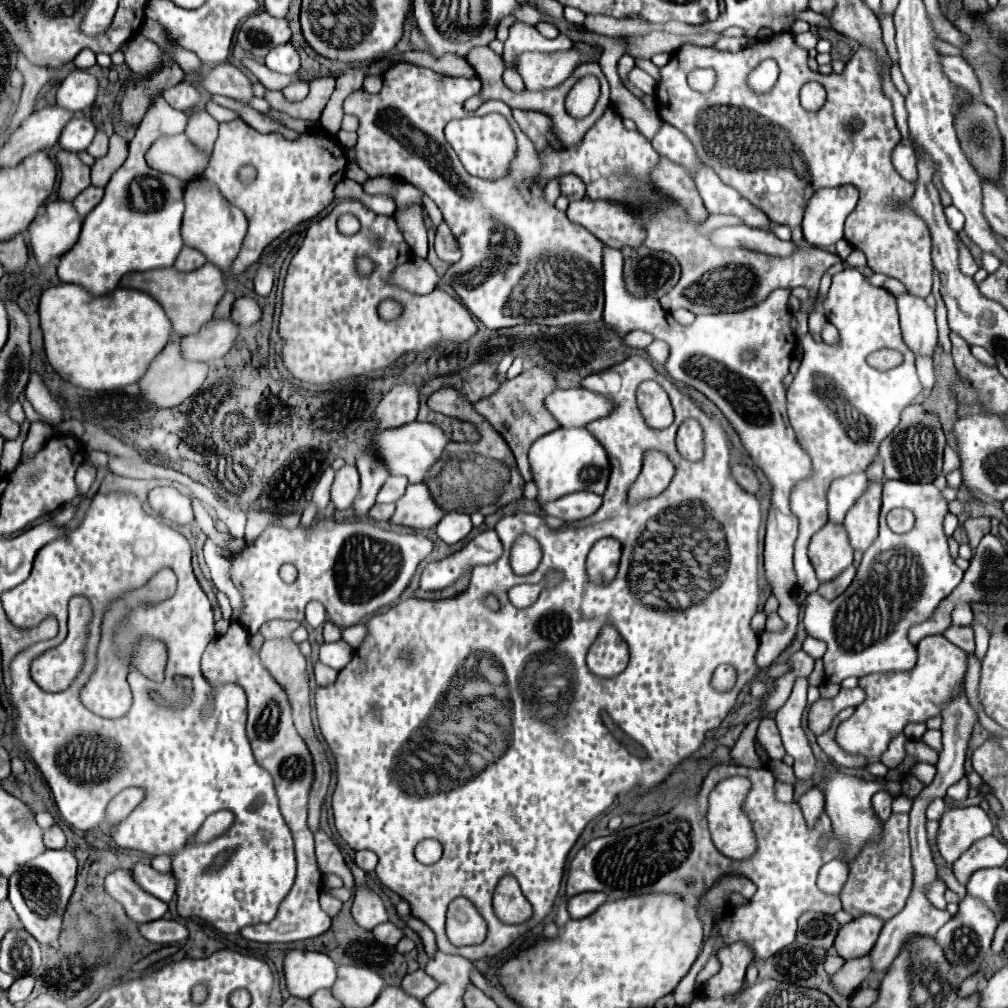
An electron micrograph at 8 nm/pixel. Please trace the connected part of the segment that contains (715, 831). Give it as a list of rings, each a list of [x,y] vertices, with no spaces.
[[[731,777],[719,782],[713,790],[713,806],[707,811],[706,818],[714,845],[726,857],[734,861],[750,859],[756,853],[756,833],[752,821],[742,810],[750,789],[750,782],[744,777]]]

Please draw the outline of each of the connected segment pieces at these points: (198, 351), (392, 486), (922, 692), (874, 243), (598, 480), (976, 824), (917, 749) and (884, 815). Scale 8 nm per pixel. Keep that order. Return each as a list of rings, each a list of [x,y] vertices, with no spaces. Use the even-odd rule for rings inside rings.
[[[230,317],[212,319],[208,321],[200,333],[178,337],[180,345],[184,347],[184,357],[192,361],[212,361],[226,355],[236,337],[240,333],[240,325],[234,323]]]
[[[390,477],[388,483],[384,483],[384,487],[380,489],[376,501],[378,503],[396,503],[406,493],[406,487],[408,487],[408,479],[404,479],[404,477]]]
[[[944,635],[924,637],[918,643],[916,651],[918,651],[918,661],[916,661],[916,667],[912,671],[898,671],[898,673],[892,673],[892,675],[868,675],[868,677],[860,679],[860,687],[866,691],[866,701],[856,707],[854,715],[848,721],[844,721],[838,727],[838,733],[836,733],[836,741],[848,753],[864,755],[864,757],[868,757],[868,763],[878,761],[880,755],[888,749],[890,739],[894,735],[902,733],[906,723],[912,723],[912,721],[924,723],[926,719],[940,715],[940,705],[944,701],[948,701],[954,695],[954,689],[958,689],[964,683],[966,653],[960,647],[956,647],[954,643],[950,643],[948,639],[944,639]]]
[[[786,31],[758,41],[752,47],[744,47],[738,53],[686,43],[678,53],[672,53],[672,59],[660,69],[656,105],[660,119],[690,139],[698,159],[714,169],[724,183],[740,191],[752,205],[760,207],[774,223],[798,227],[806,203],[816,191],[846,183],[856,185],[860,189],[860,201],[856,211],[845,221],[844,239],[864,251],[868,267],[874,273],[896,277],[908,291],[920,297],[932,291],[934,263],[928,225],[912,209],[896,207],[914,197],[914,185],[904,181],[892,165],[892,151],[900,143],[900,131],[894,121],[892,101],[882,91],[878,57],[868,45],[858,47],[842,75],[820,75],[808,69],[806,49]],[[764,59],[778,63],[780,77],[770,93],[756,95],[746,87],[746,75]],[[698,67],[710,67],[718,73],[716,87],[710,93],[692,91],[686,81],[688,69]],[[812,79],[822,83],[828,93],[824,107],[816,113],[802,109],[798,101],[800,87]],[[852,117],[864,121],[864,129],[854,137],[846,133],[846,123]]]
[[[560,427],[540,437],[530,447],[530,463],[534,481],[538,483],[540,501],[554,501],[574,491],[594,491],[598,495],[604,495],[610,477],[608,453],[586,427]]]
[[[956,807],[940,819],[938,849],[946,863],[954,863],[972,843],[994,833],[990,817],[980,807]]]
[[[908,739],[906,755],[912,757],[916,763],[936,763],[938,761],[938,751],[928,747],[922,739]]]
[[[880,791],[880,793],[876,793],[876,795],[872,797],[872,809],[874,809],[874,813],[878,815],[878,819],[880,819],[882,823],[892,815],[890,803],[892,803],[892,797],[890,797],[888,793],[884,793],[884,791]]]

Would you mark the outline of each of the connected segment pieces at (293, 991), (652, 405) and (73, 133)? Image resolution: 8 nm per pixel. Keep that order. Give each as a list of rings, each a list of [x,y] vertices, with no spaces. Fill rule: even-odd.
[[[294,949],[284,959],[284,975],[290,995],[310,999],[318,989],[334,985],[338,965],[326,953]]]
[[[646,381],[644,385],[640,385],[638,401],[640,401],[640,411],[650,427],[664,429],[674,421],[672,403],[666,391],[656,381]]]
[[[74,117],[72,123],[68,123],[68,127],[64,127],[64,135],[60,135],[60,147],[64,151],[86,151],[88,145],[92,143],[96,135],[96,127],[92,123],[92,119],[84,119],[84,117]]]

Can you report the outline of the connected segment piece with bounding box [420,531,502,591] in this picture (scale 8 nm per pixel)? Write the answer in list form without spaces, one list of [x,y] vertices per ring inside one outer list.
[[[484,531],[466,543],[460,551],[428,563],[420,577],[420,589],[424,591],[442,591],[448,585],[456,583],[462,575],[472,571],[476,565],[494,563],[500,557],[502,543],[496,531]]]

